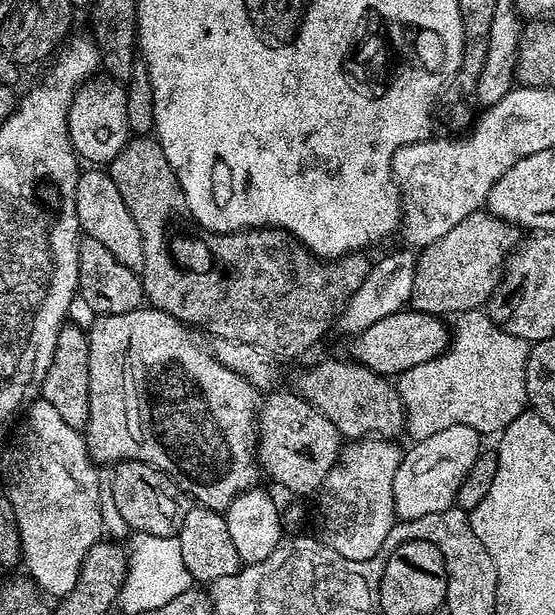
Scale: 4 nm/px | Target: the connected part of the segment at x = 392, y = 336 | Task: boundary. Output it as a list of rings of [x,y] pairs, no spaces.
[[[411,309],[395,311],[390,317],[382,317],[382,321],[374,321],[370,329],[351,340],[351,358],[377,375],[399,377],[414,365],[422,365],[448,350],[450,327],[444,323],[447,322],[438,315],[427,315]]]

